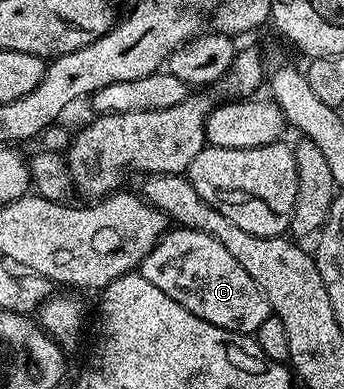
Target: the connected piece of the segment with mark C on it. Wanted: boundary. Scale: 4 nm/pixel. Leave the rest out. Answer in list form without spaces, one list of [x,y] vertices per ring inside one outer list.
[[[174,227],[163,233],[156,247],[152,247],[152,251],[148,251],[148,255],[142,260],[140,272],[144,279],[148,279],[148,283],[160,287],[160,291],[164,291],[168,299],[176,299],[176,303],[192,311],[192,315],[233,333],[253,335],[260,323],[272,316],[268,299],[260,291],[252,275],[248,275],[248,271],[244,271],[244,267],[240,267],[240,263],[232,259],[232,251],[227,251],[224,243],[212,239],[212,235],[204,235],[195,229]]]

